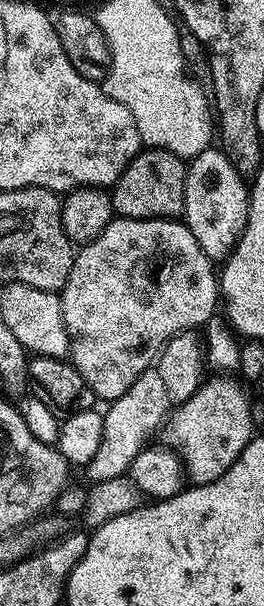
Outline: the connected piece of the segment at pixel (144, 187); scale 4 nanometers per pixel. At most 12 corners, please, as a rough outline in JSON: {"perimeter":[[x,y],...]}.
{"perimeter":[[141,149],[115,186],[121,218],[179,219],[185,159]]}

